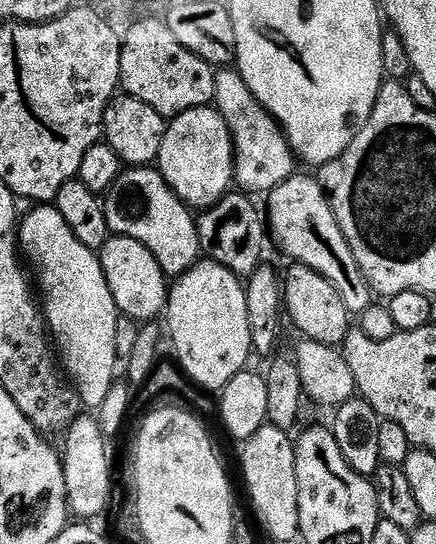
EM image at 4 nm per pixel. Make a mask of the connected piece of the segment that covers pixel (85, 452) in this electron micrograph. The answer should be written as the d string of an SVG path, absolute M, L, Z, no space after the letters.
M83 414L64 433L66 449L61 449L64 486L66 487L66 507L71 517L82 522L94 519L110 504L110 491L114 488L114 476L110 473L110 452L106 449L108 437L102 433L93 415Z

